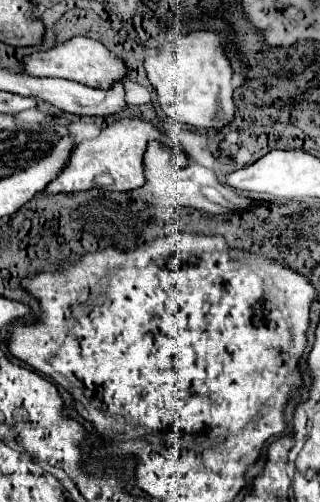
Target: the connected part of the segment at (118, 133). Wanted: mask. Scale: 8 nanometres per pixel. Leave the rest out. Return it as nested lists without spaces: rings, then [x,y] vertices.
[[[121,117],[107,125],[97,139],[81,141],[75,145],[69,165],[63,169],[63,173],[49,183],[49,187],[43,191],[47,195],[55,193],[73,193],[73,191],[87,191],[93,187],[103,187],[111,191],[133,191],[145,183],[145,171],[143,171],[143,155],[149,141],[157,141],[163,147],[167,147],[173,155],[173,167],[187,167],[187,153],[185,147],[177,141],[167,137],[165,131],[155,127],[153,123],[147,123],[139,117]]]

